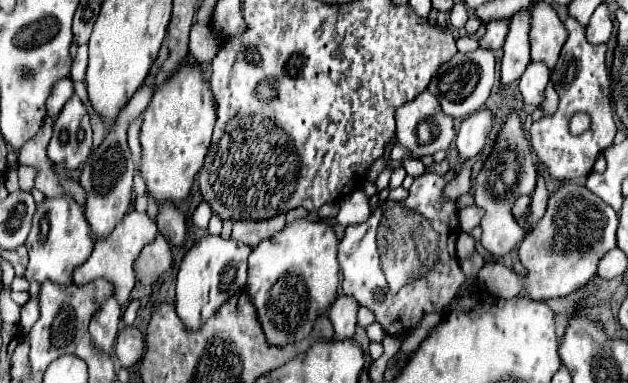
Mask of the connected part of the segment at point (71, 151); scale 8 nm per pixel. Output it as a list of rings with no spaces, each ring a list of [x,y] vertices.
[[[73,95],[53,125],[53,137],[47,149],[49,159],[65,169],[81,167],[91,153],[91,135],[87,107]]]

